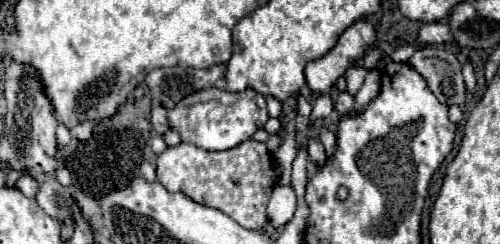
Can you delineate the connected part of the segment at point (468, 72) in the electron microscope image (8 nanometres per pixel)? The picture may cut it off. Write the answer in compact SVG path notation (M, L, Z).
M467 62L463 66L462 73L463 73L463 77L464 77L467 90L472 92L477 85L477 82L476 82L477 79L475 76L474 67L471 62Z

